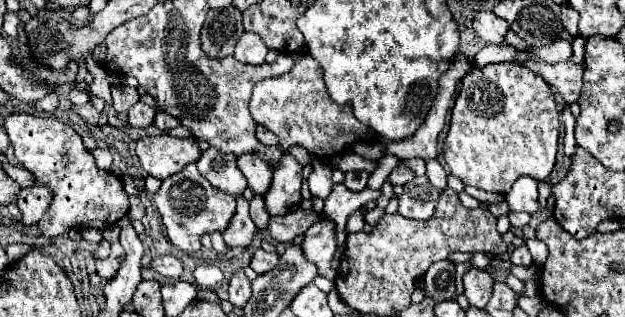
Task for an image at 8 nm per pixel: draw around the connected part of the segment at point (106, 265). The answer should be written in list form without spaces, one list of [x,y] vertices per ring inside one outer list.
[[[108,229],[104,231],[104,237],[112,241],[112,251],[110,251],[110,255],[106,259],[98,259],[96,261],[96,271],[98,271],[98,275],[102,279],[112,279],[112,275],[116,275],[116,271],[120,269],[120,263],[124,259],[124,249],[120,247],[116,235],[108,237]]]

